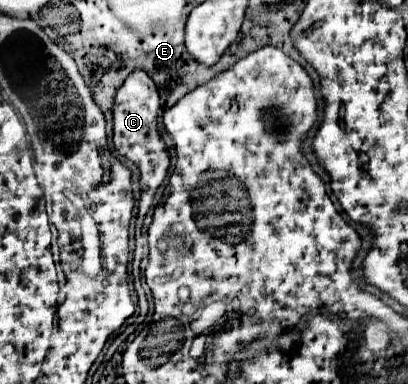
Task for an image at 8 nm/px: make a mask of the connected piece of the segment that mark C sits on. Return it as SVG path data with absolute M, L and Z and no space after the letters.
M143 70L131 72L115 96L113 144L115 144L115 150L119 154L123 154L127 160L133 158L133 162L141 170L141 200L139 200L137 222L141 222L145 218L145 214L151 206L153 194L157 192L157 188L161 186L161 182L165 180L167 170L169 170L169 148L161 140L159 128L157 128L157 112L159 110L161 110L161 100L159 100L155 82Z

